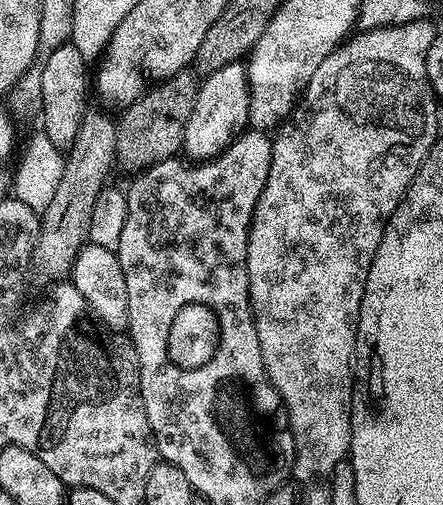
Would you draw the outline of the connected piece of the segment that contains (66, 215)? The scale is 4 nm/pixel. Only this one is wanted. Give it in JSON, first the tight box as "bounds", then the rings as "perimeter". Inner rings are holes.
{"bounds":[34,111,116,277],"perimeter":[[[85,111],[72,147],[67,149],[58,190],[50,206],[39,217],[40,233],[36,239],[34,264],[40,267],[44,276],[67,277],[78,254],[89,243],[90,214],[94,214],[94,202],[98,202],[98,194],[106,186],[107,180],[104,179],[116,164],[116,125],[115,119],[110,120],[100,112]]]}

